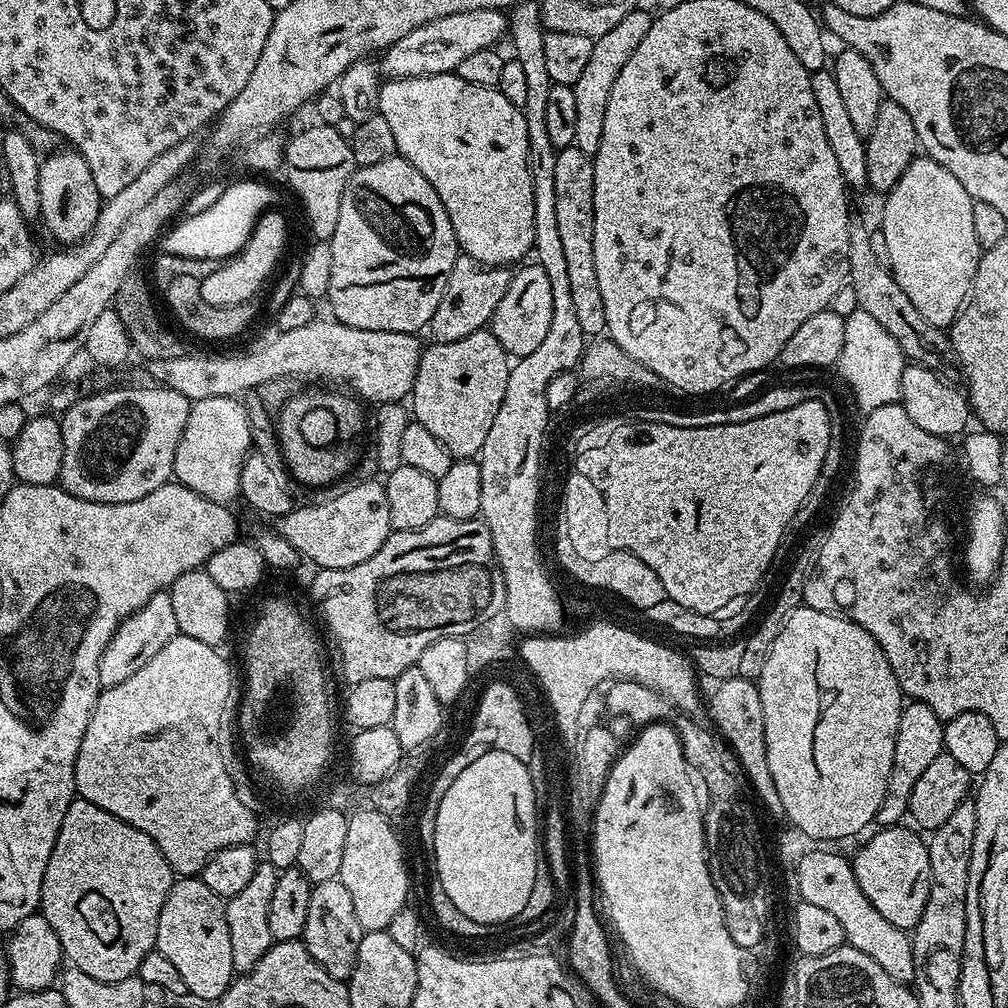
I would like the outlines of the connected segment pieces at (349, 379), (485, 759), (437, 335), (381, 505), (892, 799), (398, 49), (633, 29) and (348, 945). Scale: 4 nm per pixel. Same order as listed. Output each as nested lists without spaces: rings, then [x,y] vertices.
[[[317,318],[295,330],[276,332],[265,348],[245,356],[179,354],[174,358],[147,361],[148,376],[152,379],[149,381],[162,388],[178,390],[178,394],[193,402],[223,396],[240,398],[250,391],[263,389],[263,384],[271,380],[284,380],[287,376],[305,376],[308,382],[337,380],[340,384],[349,384],[353,389],[348,388],[361,401],[372,400],[373,405],[400,402],[411,393],[422,351],[422,344],[413,333],[384,332],[380,328],[358,330],[338,319],[327,319]]]
[[[487,752],[474,758],[474,762],[470,762],[470,766],[466,766],[466,770],[462,770],[462,774],[458,774],[458,778],[454,778],[454,782],[450,782],[450,790],[446,790],[446,794],[443,795],[434,822],[432,852],[436,856],[436,876],[440,879],[437,880],[438,887],[444,891],[446,898],[460,903],[460,908],[467,910],[468,916],[477,916],[477,918],[502,918],[509,916],[510,910],[518,910],[518,902],[526,899],[526,886],[532,885],[532,828],[536,823],[538,823],[538,811],[529,765],[523,760],[514,758],[514,754],[505,752]]]
[[[457,255],[454,270],[444,281],[444,292],[436,300],[436,309],[430,321],[431,339],[436,342],[458,342],[466,334],[474,334],[491,321],[502,294],[510,286],[513,273],[504,266],[481,266],[466,255]]]
[[[364,480],[329,500],[320,500],[317,504],[294,506],[284,516],[275,521],[275,531],[294,550],[298,550],[305,561],[321,568],[349,568],[366,562],[386,542],[394,529],[390,522],[390,501],[381,481]]]
[[[908,702],[900,709],[898,734],[894,738],[894,766],[890,770],[890,782],[886,790],[886,798],[878,810],[875,823],[880,826],[896,826],[905,819],[910,802],[910,790],[914,790],[914,782],[922,778],[922,773],[930,767],[930,762],[944,752],[945,721],[930,710],[930,706]]]
[[[479,8],[466,10],[462,14],[450,14],[446,18],[426,22],[418,26],[418,30],[410,30],[410,34],[398,38],[398,42],[391,44],[379,57],[378,68],[385,77],[394,80],[455,72],[464,59],[470,58],[470,54],[478,54],[478,50],[483,48],[496,48],[508,31],[508,17],[499,8]]]
[[[633,10],[618,22],[602,38],[592,41],[590,50],[590,62],[586,62],[586,67],[582,69],[582,74],[578,82],[572,85],[574,90],[574,103],[578,110],[578,122],[576,124],[574,138],[575,147],[582,150],[582,154],[595,157],[598,146],[602,142],[602,122],[606,118],[606,102],[610,102],[610,90],[614,90],[614,81],[618,79],[618,73],[622,71],[622,66],[630,59],[630,54],[638,50],[642,38],[646,38],[650,31],[653,17],[647,16],[640,10]]]
[[[339,878],[327,880],[313,887],[310,894],[310,910],[306,910],[306,926],[302,943],[308,953],[330,974],[330,978],[338,978],[347,982],[358,958],[358,946],[362,942],[365,930],[354,914],[354,905],[346,886],[342,886]]]

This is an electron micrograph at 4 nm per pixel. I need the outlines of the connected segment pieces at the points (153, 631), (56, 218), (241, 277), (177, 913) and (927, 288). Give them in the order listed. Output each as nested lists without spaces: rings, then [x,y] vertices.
[[[167,591],[154,594],[146,606],[142,606],[134,614],[130,614],[118,626],[118,630],[110,638],[106,650],[102,654],[102,662],[98,662],[98,678],[101,689],[118,686],[118,682],[126,682],[134,670],[142,670],[166,642],[170,642],[178,635],[173,603]]]
[[[53,150],[41,159],[38,170],[38,194],[42,194],[42,210],[39,219],[44,220],[48,232],[64,246],[79,244],[90,234],[100,213],[102,197],[94,186],[94,174],[80,152]]]
[[[269,210],[257,220],[252,228],[250,238],[235,256],[227,257],[210,274],[210,278],[200,281],[200,293],[210,306],[234,306],[238,302],[246,302],[257,295],[260,287],[272,276],[284,247],[288,244],[288,220],[277,210]]]
[[[198,878],[177,879],[162,906],[162,914],[158,918],[155,951],[162,953],[166,962],[170,962],[174,970],[178,970],[182,982],[186,982],[189,997],[197,996],[200,1000],[215,1002],[232,985],[234,969],[230,958],[230,926],[226,926],[224,906],[222,897],[214,894],[214,890],[210,890],[210,886],[206,886]]]
[[[920,154],[910,162],[906,174],[898,178],[895,186],[883,197],[884,217],[878,220],[878,226],[886,234],[886,251],[890,253],[888,267],[892,276],[902,286],[906,298],[914,302],[918,314],[926,318],[934,326],[947,329],[954,323],[964,307],[974,282],[974,274],[978,270],[978,262],[982,249],[978,246],[978,238],[974,238],[973,199],[966,194],[966,186],[946,170],[938,162]]]

